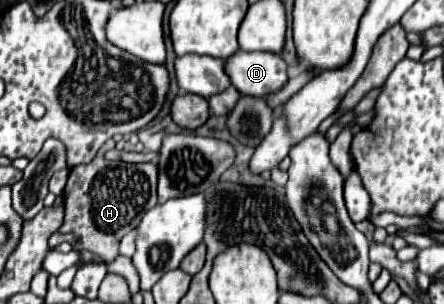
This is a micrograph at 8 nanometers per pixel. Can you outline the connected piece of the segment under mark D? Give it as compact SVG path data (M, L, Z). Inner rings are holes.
M236 52L224 62L226 76L240 94L266 96L278 92L288 76L282 56L272 52Z

